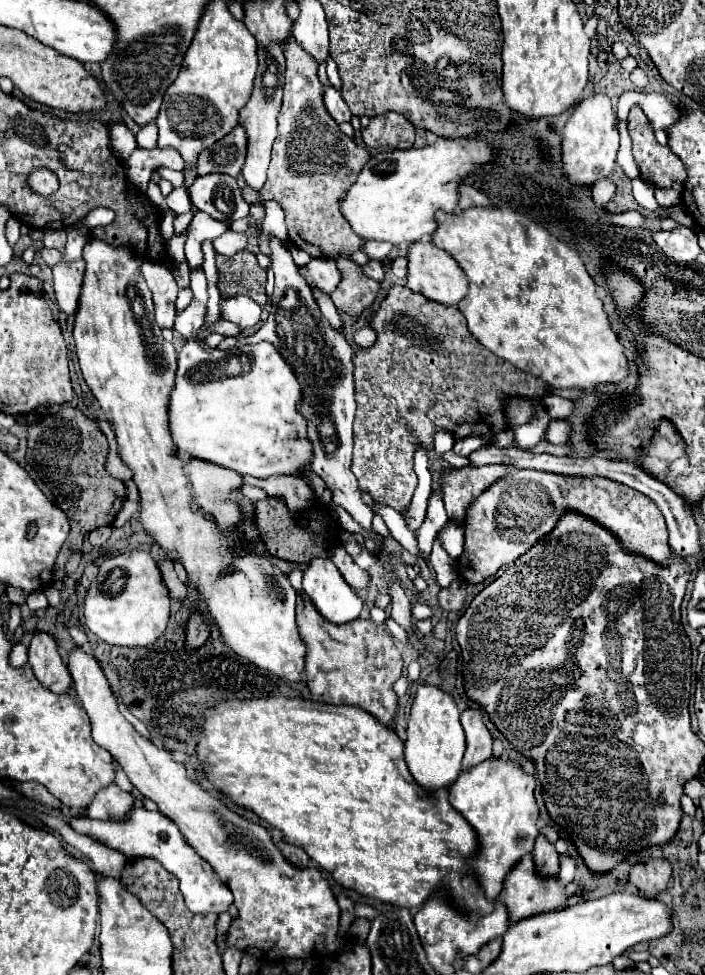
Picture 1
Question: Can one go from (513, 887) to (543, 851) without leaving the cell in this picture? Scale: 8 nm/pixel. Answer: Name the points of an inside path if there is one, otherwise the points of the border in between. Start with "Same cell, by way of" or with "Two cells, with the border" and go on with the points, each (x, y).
Two cells, with the border (531, 855), (533, 856), (533, 863), (535, 864), (537, 875), (545, 877), (545, 879), (557, 877)

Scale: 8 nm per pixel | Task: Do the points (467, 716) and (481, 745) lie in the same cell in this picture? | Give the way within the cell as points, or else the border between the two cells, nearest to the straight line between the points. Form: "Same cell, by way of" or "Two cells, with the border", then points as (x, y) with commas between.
Same cell, by way of (469, 729)

